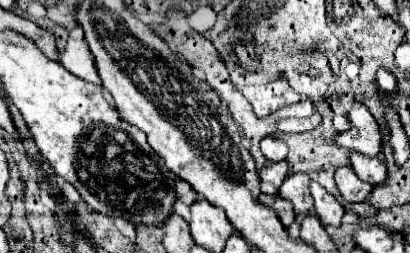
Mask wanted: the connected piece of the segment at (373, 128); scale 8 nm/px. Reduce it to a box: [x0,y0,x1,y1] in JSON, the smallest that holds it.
[335,105,381,157]

